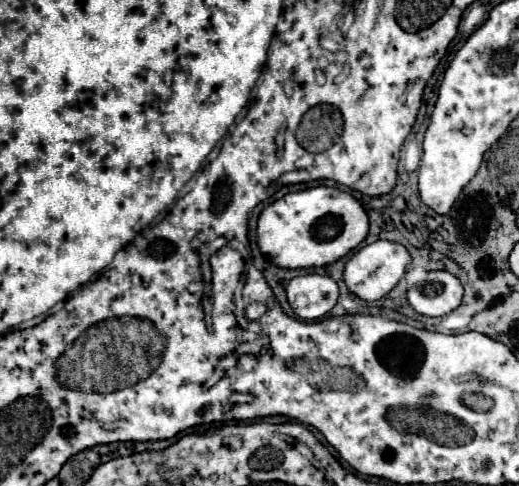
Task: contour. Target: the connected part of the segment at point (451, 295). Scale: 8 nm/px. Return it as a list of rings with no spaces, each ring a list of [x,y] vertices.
[[[429,271],[425,281],[407,291],[407,301],[419,315],[441,317],[459,307],[463,287],[455,275],[449,271]]]

